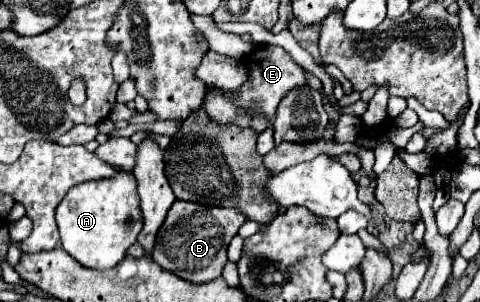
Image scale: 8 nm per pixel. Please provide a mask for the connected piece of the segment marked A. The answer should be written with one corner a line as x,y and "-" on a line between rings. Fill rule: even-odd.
118,172
112,178
90,180
74,186
56,210
62,248
86,268
114,268
126,256
126,250
136,242
136,236
142,228
142,212
136,186
136,178
124,172

